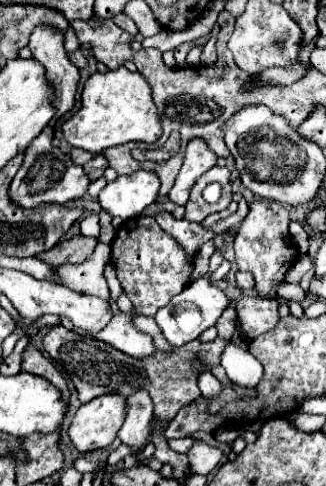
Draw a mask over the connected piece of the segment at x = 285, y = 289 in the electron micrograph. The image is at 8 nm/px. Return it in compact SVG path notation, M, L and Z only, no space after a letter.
M282 283L278 286L277 295L287 301L301 303L306 298L305 291L299 284Z

